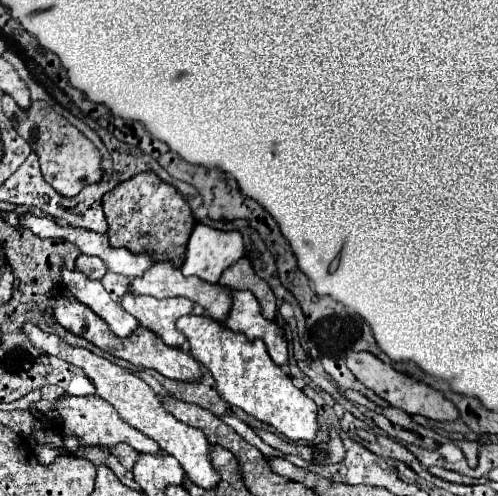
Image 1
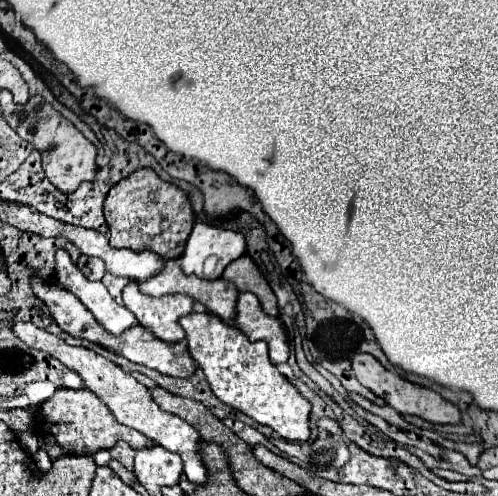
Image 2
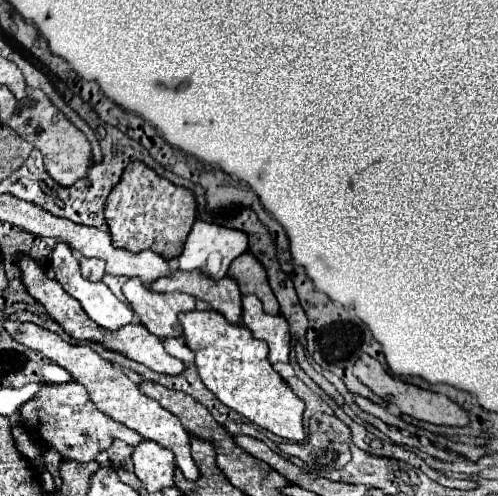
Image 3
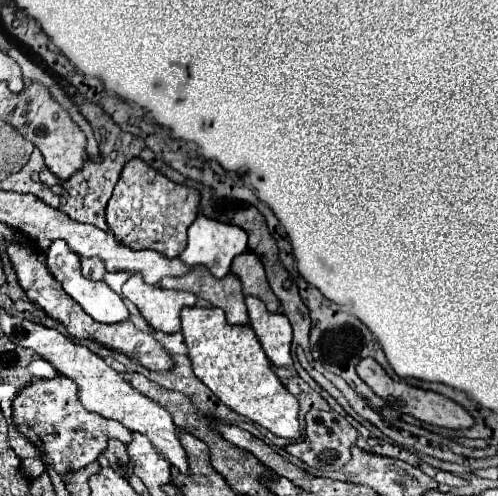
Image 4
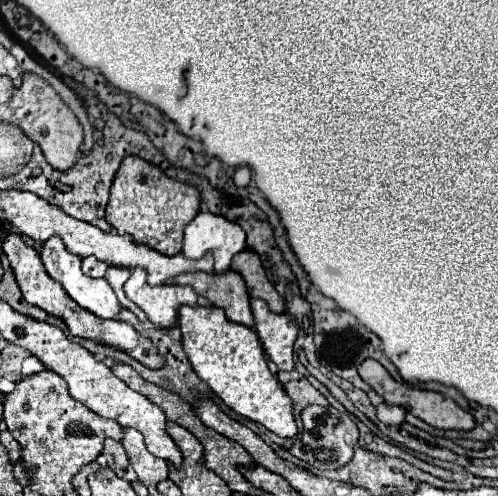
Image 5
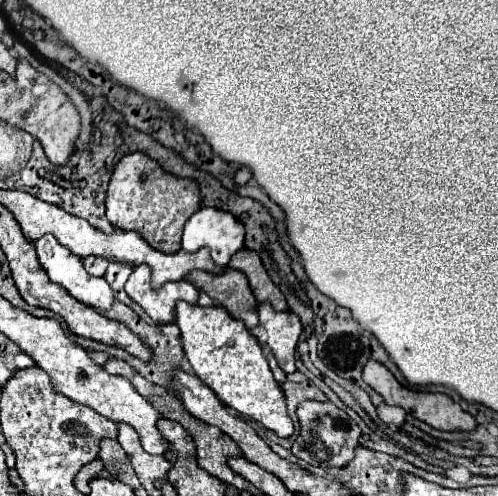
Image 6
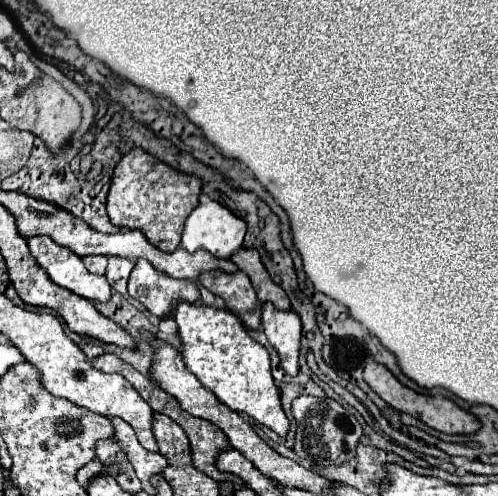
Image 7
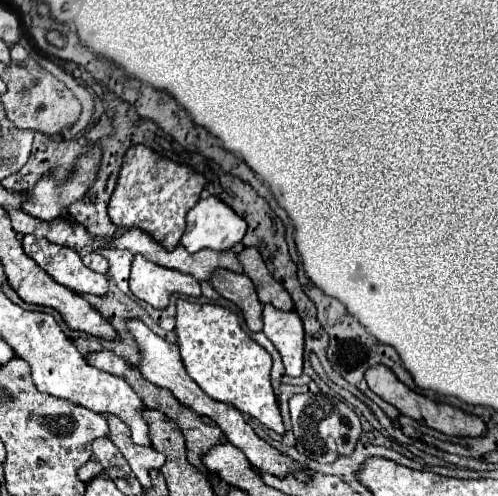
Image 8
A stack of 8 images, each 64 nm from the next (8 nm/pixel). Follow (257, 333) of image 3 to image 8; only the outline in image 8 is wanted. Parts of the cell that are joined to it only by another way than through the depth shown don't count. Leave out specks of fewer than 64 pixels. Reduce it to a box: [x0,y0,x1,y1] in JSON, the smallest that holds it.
[262,304,304,376]

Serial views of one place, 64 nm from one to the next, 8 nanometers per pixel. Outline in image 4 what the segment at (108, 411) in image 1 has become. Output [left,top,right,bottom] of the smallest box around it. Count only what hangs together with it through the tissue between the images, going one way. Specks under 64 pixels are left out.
[10,376,130,480]

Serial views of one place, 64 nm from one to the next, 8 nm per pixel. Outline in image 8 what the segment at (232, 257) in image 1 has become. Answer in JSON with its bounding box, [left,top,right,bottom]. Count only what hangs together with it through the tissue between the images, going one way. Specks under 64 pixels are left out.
[180,196,246,252]

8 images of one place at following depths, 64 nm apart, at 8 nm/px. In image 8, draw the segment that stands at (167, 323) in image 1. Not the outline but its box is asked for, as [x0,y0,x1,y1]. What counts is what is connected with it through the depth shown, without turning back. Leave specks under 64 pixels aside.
[130,254,200,308]

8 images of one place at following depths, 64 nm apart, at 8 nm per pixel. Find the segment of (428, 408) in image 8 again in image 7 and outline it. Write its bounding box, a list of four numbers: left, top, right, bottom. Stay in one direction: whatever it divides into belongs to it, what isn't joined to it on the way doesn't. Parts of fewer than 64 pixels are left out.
[364,362,480,434]

